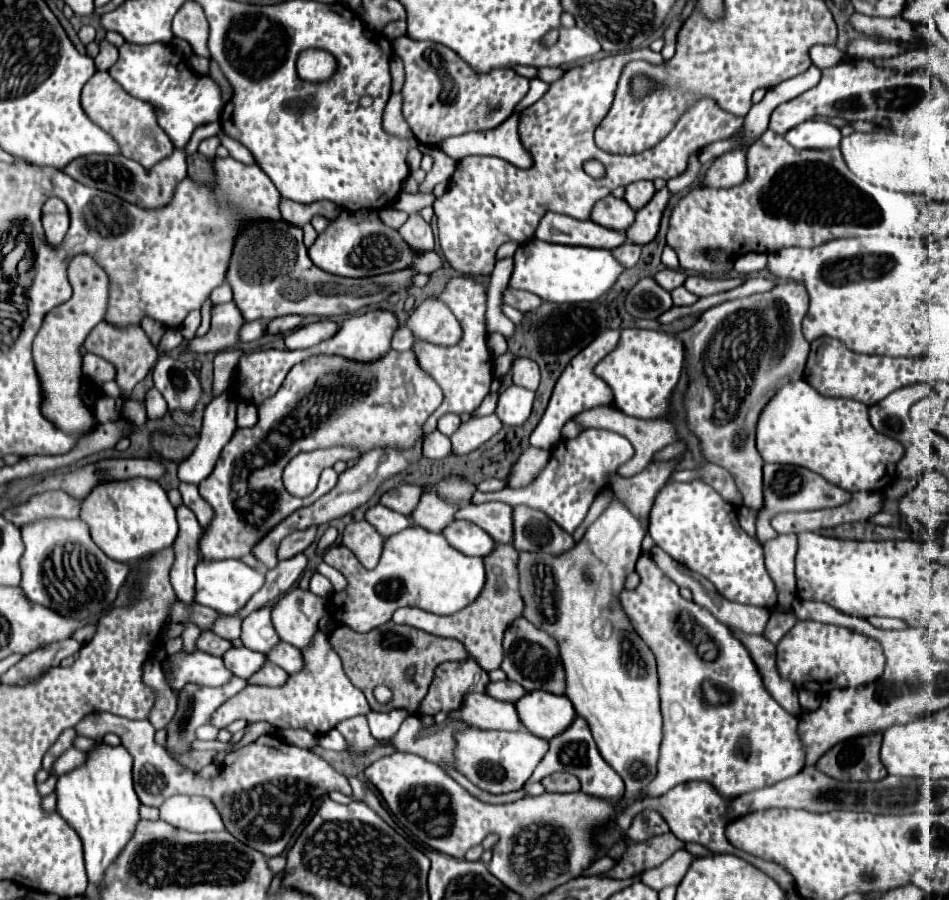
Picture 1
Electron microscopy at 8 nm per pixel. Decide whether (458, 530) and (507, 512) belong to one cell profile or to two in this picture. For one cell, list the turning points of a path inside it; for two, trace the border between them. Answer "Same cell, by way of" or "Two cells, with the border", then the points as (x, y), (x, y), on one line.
Two cells, with the border (455, 520), (470, 521), (472, 524), (479, 526), (481, 529), (484, 529), (496, 541), (496, 545)

